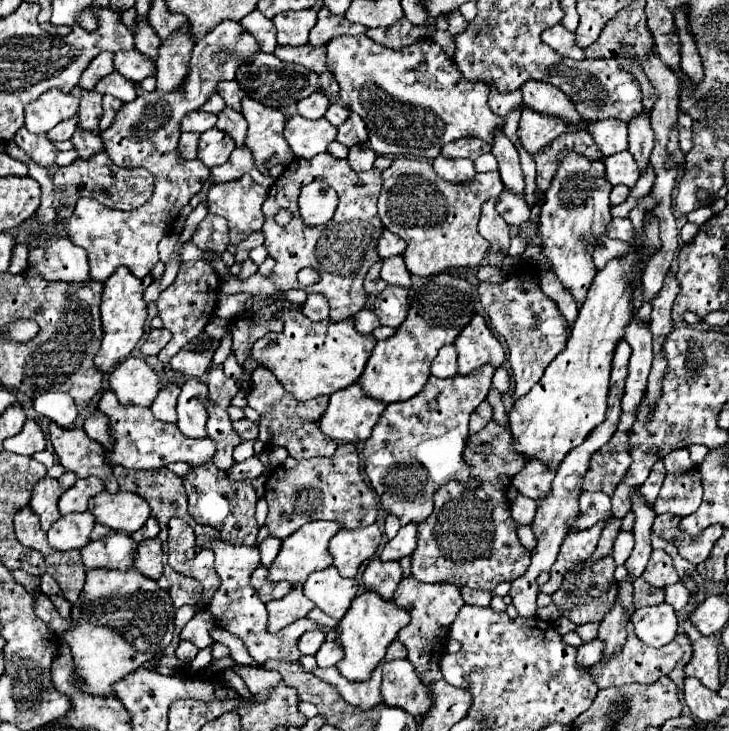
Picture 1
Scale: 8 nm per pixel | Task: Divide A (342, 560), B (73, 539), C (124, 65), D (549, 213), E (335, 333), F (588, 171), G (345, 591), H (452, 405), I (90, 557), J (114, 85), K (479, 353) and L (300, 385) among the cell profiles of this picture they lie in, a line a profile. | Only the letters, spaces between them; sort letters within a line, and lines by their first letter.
A
B
C
D F
E L
G
H
I
J
K

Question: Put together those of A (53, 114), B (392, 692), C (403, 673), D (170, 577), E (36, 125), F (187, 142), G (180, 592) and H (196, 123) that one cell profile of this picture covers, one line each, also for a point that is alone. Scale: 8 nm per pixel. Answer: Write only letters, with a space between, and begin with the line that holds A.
A E
B C
D G
F
H

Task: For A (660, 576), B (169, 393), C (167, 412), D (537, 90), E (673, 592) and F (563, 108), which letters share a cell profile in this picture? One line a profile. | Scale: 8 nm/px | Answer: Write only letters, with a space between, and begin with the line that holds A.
A
B C
D F
E

